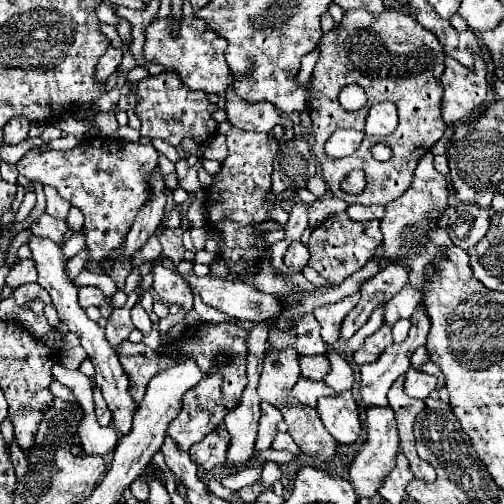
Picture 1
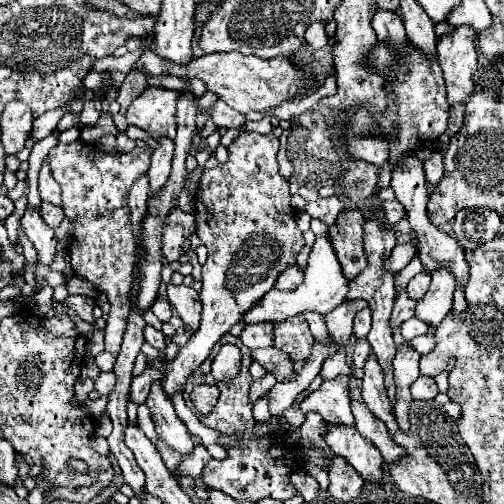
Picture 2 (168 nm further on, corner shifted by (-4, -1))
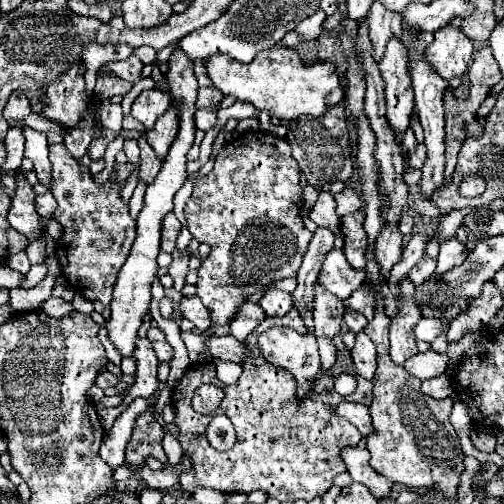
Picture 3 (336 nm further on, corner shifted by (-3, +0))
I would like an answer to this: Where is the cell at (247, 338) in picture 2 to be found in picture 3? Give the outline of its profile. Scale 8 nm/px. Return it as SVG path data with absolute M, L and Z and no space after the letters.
M243 303L239 307L239 313L235 315L235 319L231 321L231 335L237 341L247 341L247 337L257 329L257 325L265 319L265 311L261 309L259 303Z

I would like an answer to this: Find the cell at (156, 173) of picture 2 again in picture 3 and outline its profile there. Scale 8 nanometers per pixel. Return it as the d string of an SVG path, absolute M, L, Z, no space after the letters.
M173 107L163 117L159 117L159 121L155 123L153 129L149 129L145 133L147 141L151 143L151 147L159 159L165 159L175 135L177 135L177 113Z

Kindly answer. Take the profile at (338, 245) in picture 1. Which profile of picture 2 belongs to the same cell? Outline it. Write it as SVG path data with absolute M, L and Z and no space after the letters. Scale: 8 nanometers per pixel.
M344 210L344 214L340 214L340 218L336 220L334 226L330 226L330 240L334 244L336 256L340 260L342 272L348 280L356 278L356 274L360 274L360 270L364 270L366 266L366 258L364 258L364 246L362 246L362 226L364 226L366 218L360 210Z

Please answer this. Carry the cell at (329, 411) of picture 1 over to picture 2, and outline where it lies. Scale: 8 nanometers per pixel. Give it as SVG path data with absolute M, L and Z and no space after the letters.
M332 426L326 434L326 444L336 456L342 456L366 482L380 482L382 472L382 454L378 448L360 436L352 426Z

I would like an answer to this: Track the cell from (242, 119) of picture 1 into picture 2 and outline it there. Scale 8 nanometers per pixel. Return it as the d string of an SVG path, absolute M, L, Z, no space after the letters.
M218 102L212 112L210 112L210 118L212 122L218 126L218 128L238 128L244 124L244 116L242 114L236 114L232 108L228 108L224 102Z

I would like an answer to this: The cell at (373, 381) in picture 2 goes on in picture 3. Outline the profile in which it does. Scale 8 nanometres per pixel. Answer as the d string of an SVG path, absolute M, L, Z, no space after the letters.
M365 333L357 335L357 343L351 349L351 359L355 363L357 375L361 375L367 381L373 381L375 377L375 369L377 369L377 361L375 361L375 345L371 343L371 339Z

